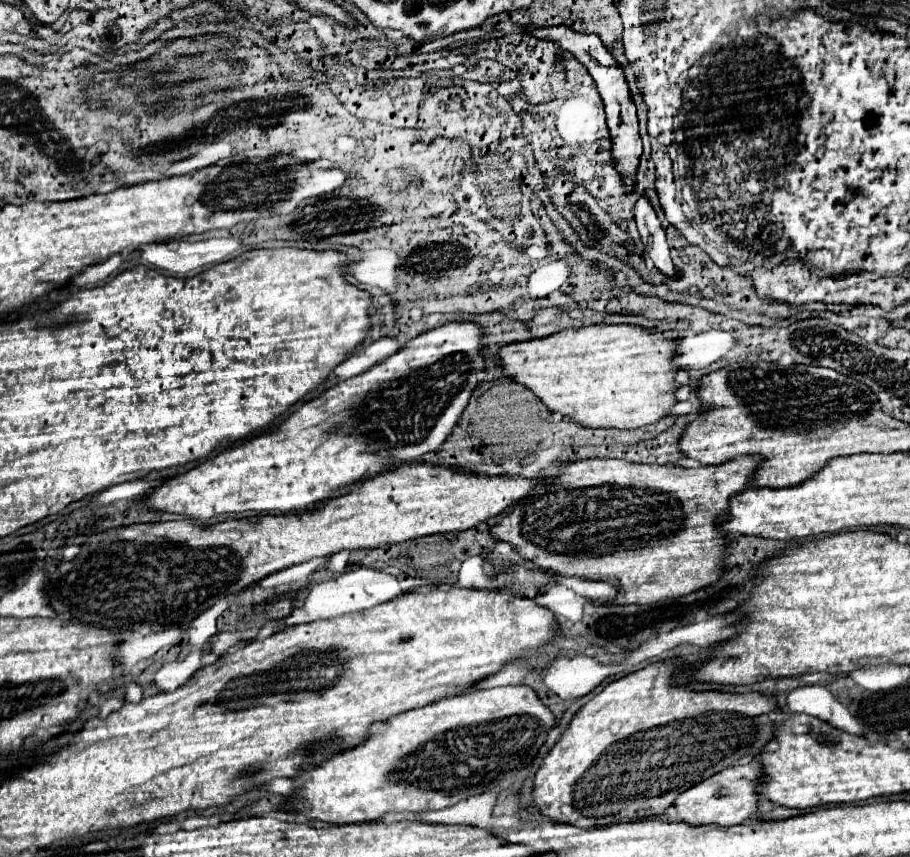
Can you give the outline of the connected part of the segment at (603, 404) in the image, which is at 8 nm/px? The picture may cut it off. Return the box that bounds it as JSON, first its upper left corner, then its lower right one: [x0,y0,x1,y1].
[498,325,678,429]

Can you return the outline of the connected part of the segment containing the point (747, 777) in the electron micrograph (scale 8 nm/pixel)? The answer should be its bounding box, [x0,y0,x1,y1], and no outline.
[674,759,762,827]

